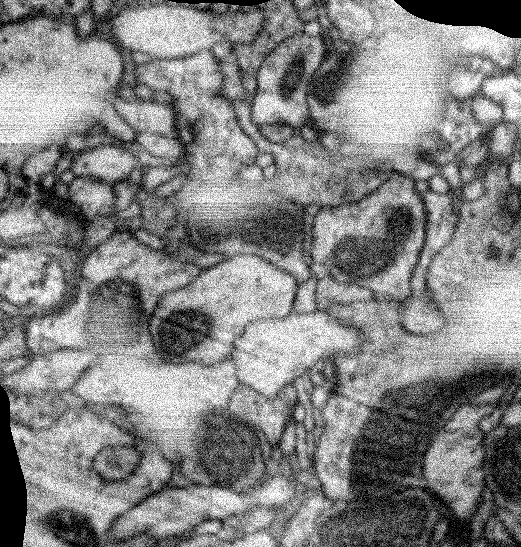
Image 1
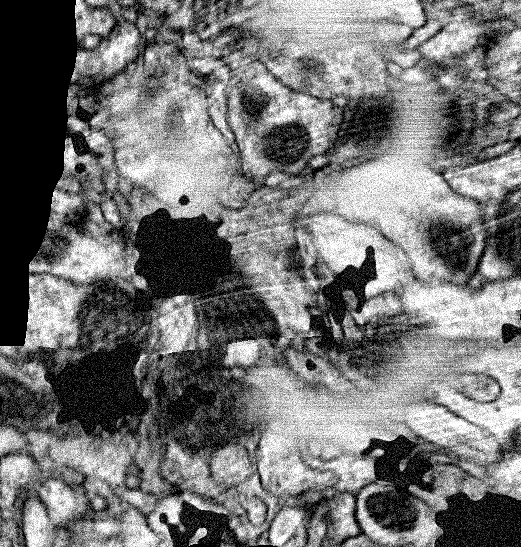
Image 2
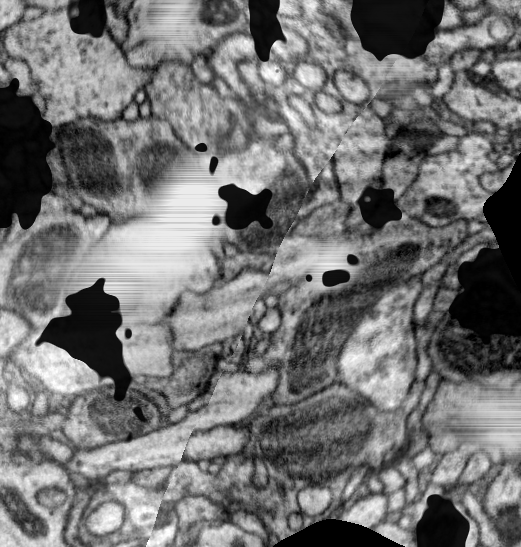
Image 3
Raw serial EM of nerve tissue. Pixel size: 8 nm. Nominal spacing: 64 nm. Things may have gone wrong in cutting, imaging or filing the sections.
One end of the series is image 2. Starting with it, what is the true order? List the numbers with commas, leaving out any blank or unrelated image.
2, 1, 3

